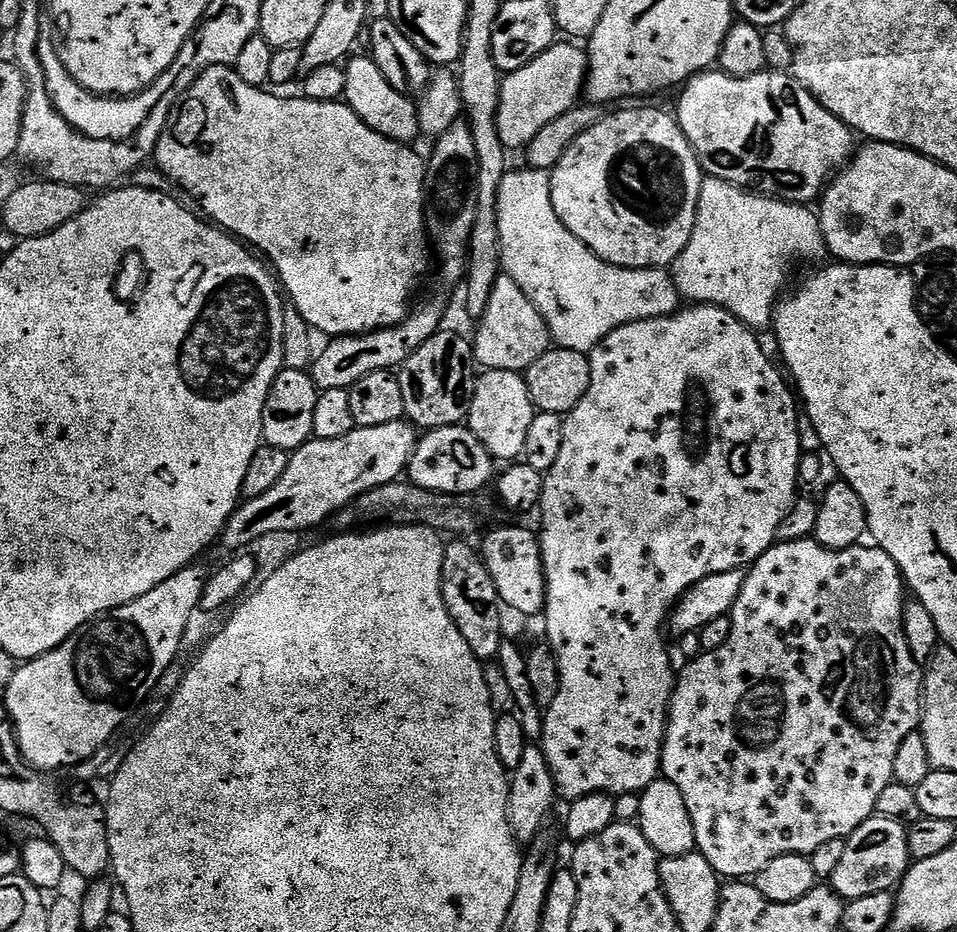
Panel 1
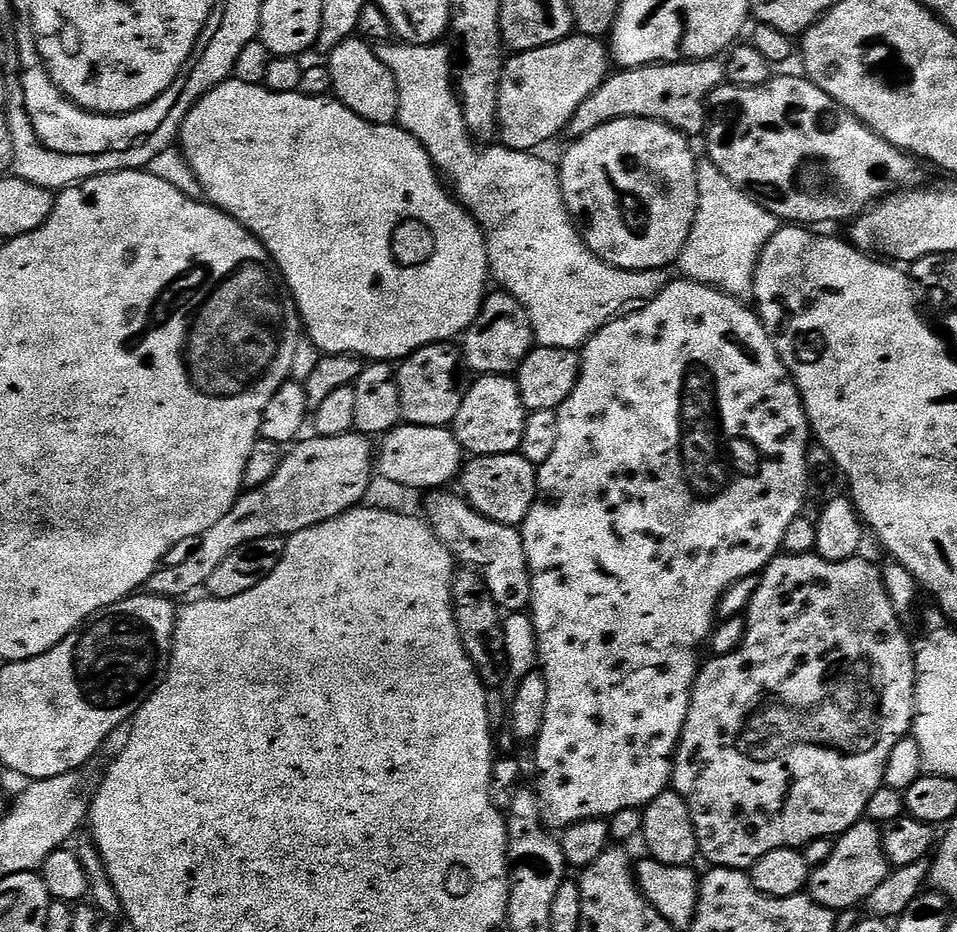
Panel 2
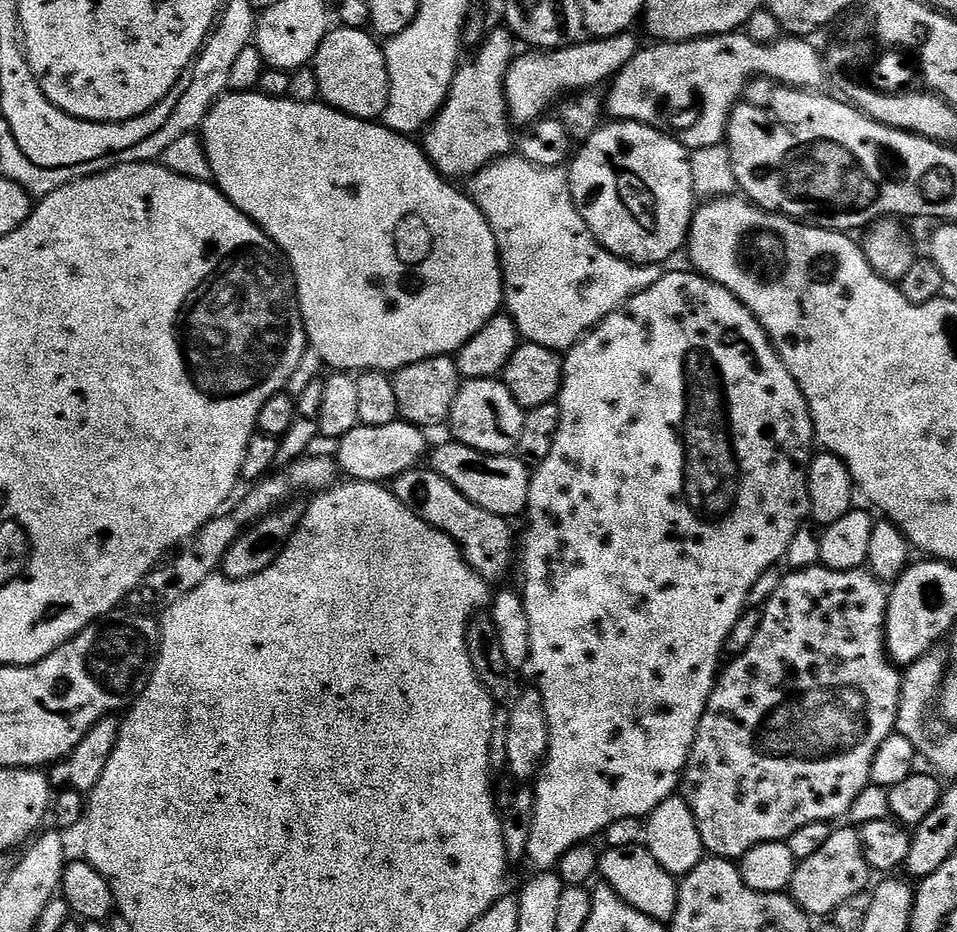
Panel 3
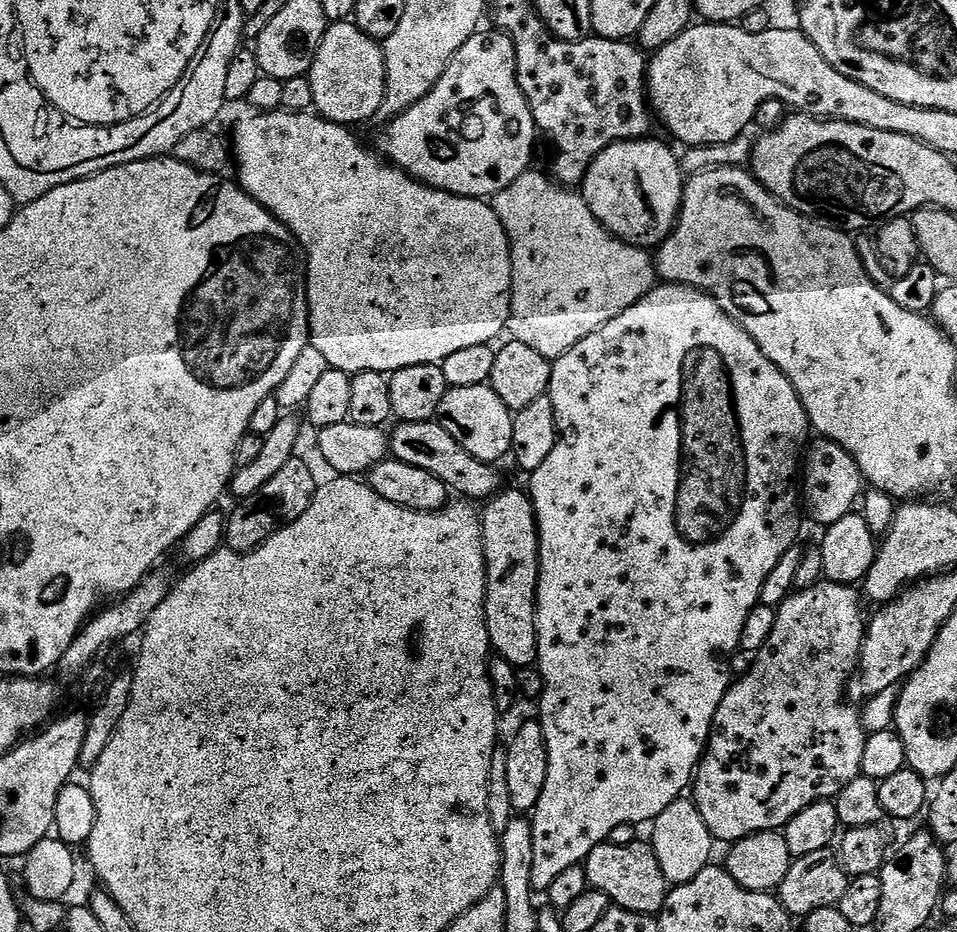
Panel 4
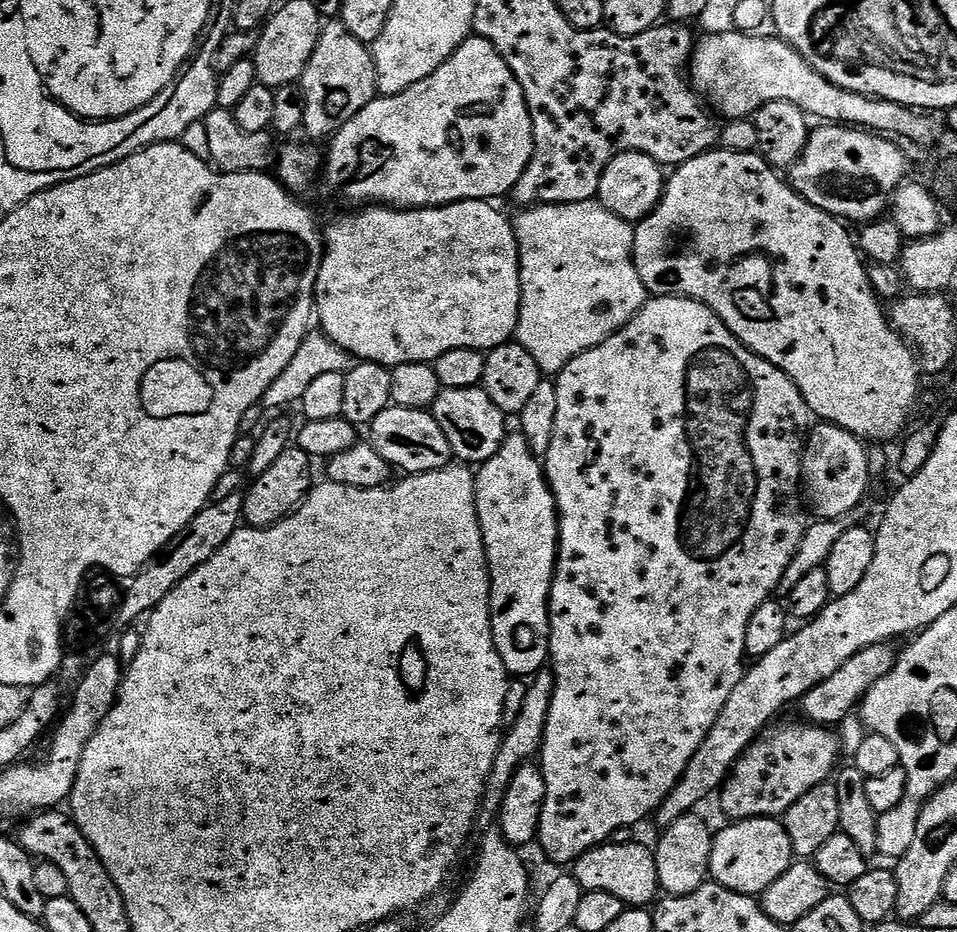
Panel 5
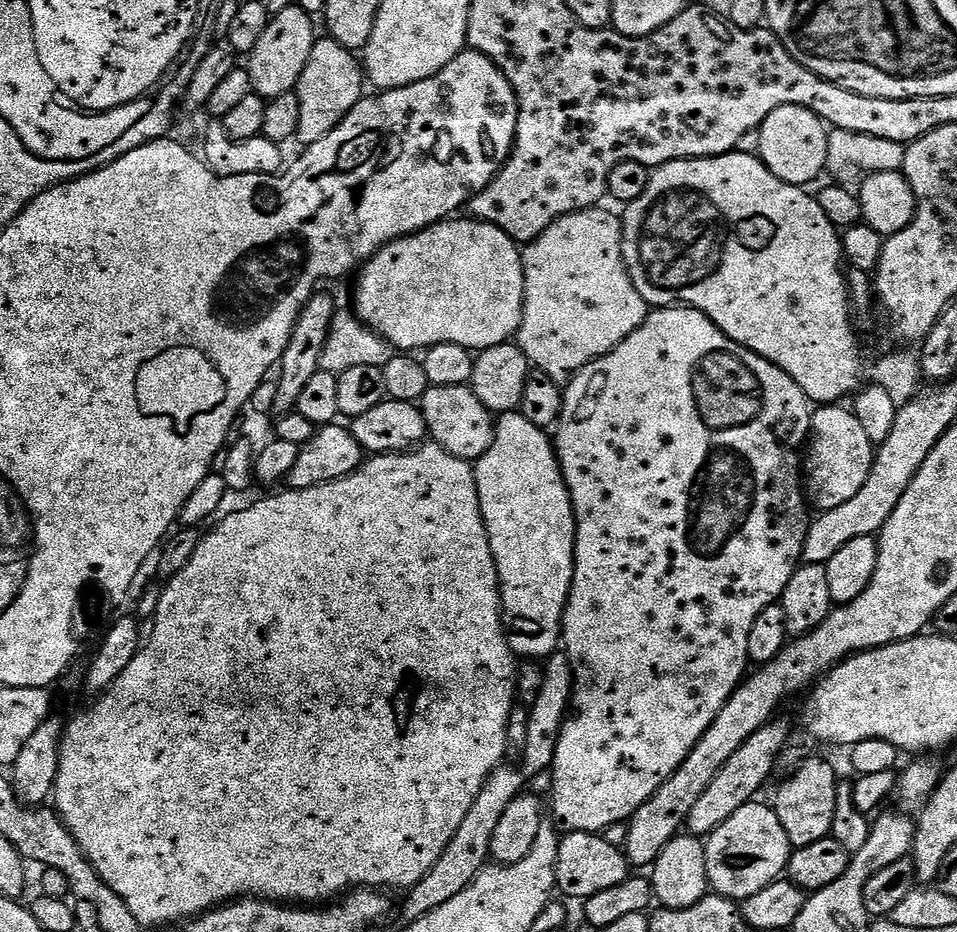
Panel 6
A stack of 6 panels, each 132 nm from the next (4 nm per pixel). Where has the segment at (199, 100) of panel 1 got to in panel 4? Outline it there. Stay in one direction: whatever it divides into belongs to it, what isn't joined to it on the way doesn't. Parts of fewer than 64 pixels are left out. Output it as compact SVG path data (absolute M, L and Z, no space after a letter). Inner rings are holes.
M277 110L275 112L256 112L255 114L248 115L252 116L238 121L236 129L233 130L232 136L230 135L230 148L234 153L234 172L236 168L237 174L240 175L238 177L240 187L250 193L269 214L274 218L278 218L282 222L282 226L290 229L300 249L304 252L304 259L308 269L308 330L310 333L310 345L326 358L329 368L342 370L349 374L358 372L383 372L385 374L391 374L402 370L406 366L422 366L423 364L443 365L444 360L450 358L450 354L458 354L458 350L466 350L470 346L492 344L501 339L501 337L499 338L500 335L505 335L508 319L512 316L512 255L508 249L508 235L506 234L506 230L502 226L502 222L498 218L496 211L492 208L491 203L474 196L455 196L449 192L431 188L429 184L421 184L419 180L412 179L407 172L403 172L402 169L385 162L375 151L372 153L370 149L364 148L363 142L352 133L355 131L351 127L343 124L335 124L324 119L319 114L313 114L311 111L285 112L283 110Z

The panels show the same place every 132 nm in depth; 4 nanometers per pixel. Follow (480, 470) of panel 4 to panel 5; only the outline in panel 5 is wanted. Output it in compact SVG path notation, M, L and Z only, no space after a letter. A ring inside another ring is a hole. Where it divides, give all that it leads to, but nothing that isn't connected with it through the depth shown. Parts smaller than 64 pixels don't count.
M390 406L374 418L370 426L370 443L393 469L404 474L415 474L417 472L433 472L449 467L453 463L452 447L446 442L446 434L442 434L442 426L432 417L431 411L419 408L397 408Z

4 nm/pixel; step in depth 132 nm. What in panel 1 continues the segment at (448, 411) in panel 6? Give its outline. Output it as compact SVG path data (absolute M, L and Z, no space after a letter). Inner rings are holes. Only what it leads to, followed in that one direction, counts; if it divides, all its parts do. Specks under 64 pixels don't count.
M490 368L477 379L466 427L475 434L493 461L516 462L524 455L526 433L529 432L530 422L534 422L536 414L537 410L532 405L523 375L510 370Z

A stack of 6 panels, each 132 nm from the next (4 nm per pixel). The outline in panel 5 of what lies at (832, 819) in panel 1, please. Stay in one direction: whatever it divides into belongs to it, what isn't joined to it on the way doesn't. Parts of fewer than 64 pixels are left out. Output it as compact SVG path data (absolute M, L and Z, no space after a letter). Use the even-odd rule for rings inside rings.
M799 723L765 731L737 760L718 793L720 808L729 821L783 817L806 790L825 783L837 771L836 759L842 756L839 739L827 727Z

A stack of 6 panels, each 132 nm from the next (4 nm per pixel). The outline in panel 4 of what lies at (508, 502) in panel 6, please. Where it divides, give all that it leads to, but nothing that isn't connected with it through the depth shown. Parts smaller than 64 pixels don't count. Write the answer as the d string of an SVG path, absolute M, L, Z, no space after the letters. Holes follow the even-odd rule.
M505 487L496 493L491 500L483 505L480 525L482 526L482 538L484 539L484 557L486 558L486 626L492 643L491 651L500 656L506 662L510 662L513 668L523 670L532 668L536 663L536 591L538 590L538 574L540 573L540 539L536 529L536 511L532 509L532 497L527 491L519 492L516 488Z

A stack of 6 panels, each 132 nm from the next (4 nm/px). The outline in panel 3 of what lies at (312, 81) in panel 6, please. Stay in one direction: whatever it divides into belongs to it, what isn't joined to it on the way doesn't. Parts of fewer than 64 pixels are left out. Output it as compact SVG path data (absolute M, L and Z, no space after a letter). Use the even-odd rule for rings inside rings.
M333 27L316 51L314 67L320 100L359 120L379 121L384 115L390 86L383 47L371 31L362 28Z

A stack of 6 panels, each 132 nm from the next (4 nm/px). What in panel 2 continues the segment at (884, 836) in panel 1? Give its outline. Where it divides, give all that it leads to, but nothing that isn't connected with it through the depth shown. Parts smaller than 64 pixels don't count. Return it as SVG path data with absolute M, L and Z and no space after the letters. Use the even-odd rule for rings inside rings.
M861 818L850 830L835 837L830 858L811 869L806 892L814 902L833 910L856 908L868 901L878 886L882 886L889 871L881 825Z

